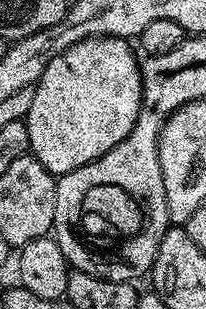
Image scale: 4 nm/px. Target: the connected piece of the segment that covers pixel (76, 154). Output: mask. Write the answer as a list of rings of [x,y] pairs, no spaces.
[[[88,37],[63,51],[63,55],[55,55],[51,63],[47,63],[47,71],[38,79],[31,99],[31,111],[24,122],[29,136],[29,153],[47,171],[54,175],[70,173],[111,151],[127,135],[131,135],[131,127],[135,127],[135,119],[141,114],[141,66],[138,54],[128,40],[123,37]]]

